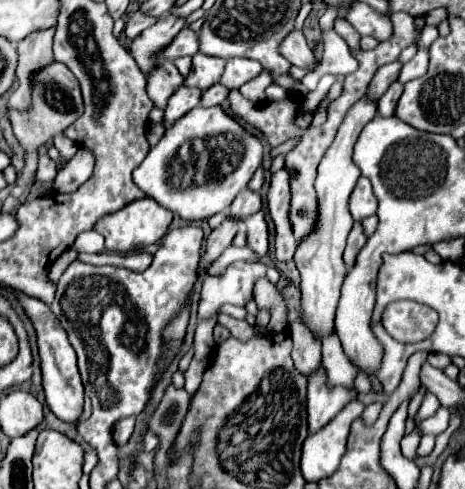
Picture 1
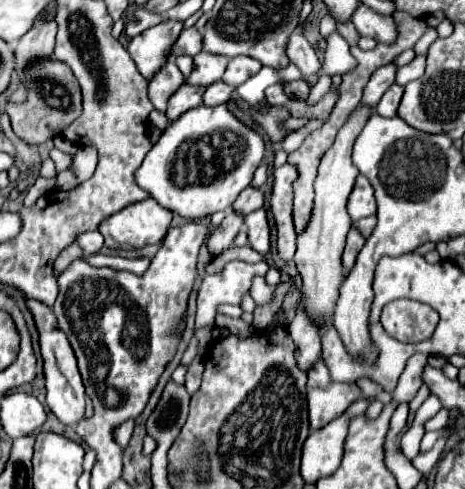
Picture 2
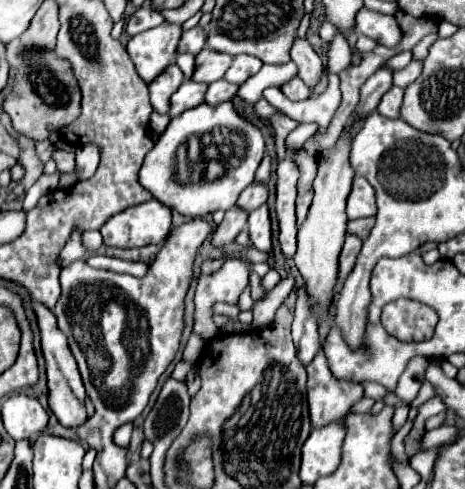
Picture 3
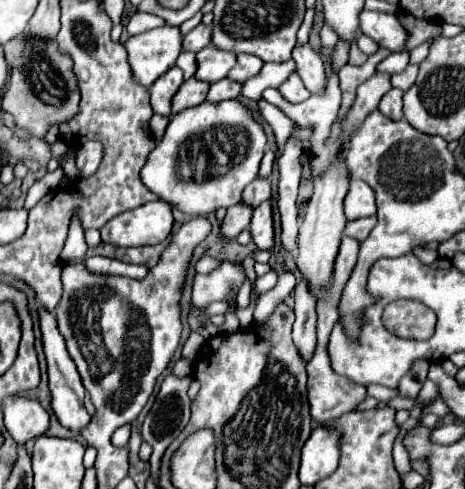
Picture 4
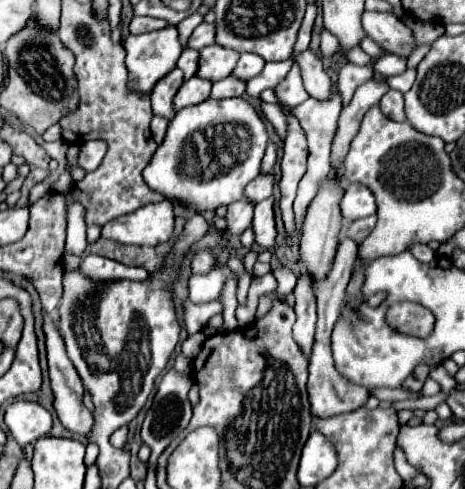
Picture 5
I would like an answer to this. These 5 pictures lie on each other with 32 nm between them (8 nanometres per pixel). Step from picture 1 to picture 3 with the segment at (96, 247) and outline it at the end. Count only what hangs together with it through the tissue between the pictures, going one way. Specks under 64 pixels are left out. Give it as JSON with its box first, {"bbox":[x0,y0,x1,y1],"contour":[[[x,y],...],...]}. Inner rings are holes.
{"bbox":[82,230,102,252],"contour":[[[88,230],[82,234],[82,240],[84,240],[84,246],[88,248],[88,252],[94,252],[102,246],[102,236],[98,230]]]}

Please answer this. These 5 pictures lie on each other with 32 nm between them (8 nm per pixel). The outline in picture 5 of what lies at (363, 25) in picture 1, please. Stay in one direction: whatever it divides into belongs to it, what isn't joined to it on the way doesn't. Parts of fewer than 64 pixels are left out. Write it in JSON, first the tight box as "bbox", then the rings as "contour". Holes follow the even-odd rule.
{"bbox":[362,12,418,58],"contour":[[[364,12],[362,24],[366,34],[390,54],[408,58],[418,48],[412,30],[392,12]]]}

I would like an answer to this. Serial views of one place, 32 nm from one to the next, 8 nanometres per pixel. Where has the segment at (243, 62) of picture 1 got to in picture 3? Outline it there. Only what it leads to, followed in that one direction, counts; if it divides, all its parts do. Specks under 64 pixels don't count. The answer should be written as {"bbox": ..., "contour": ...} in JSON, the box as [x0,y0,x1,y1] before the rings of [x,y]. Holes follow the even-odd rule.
{"bbox":[226,54,262,84],"contour":[[[240,54],[234,58],[232,68],[226,72],[226,80],[232,84],[244,84],[250,76],[254,76],[258,70],[262,68],[262,62],[256,56],[248,56],[248,54]]]}

